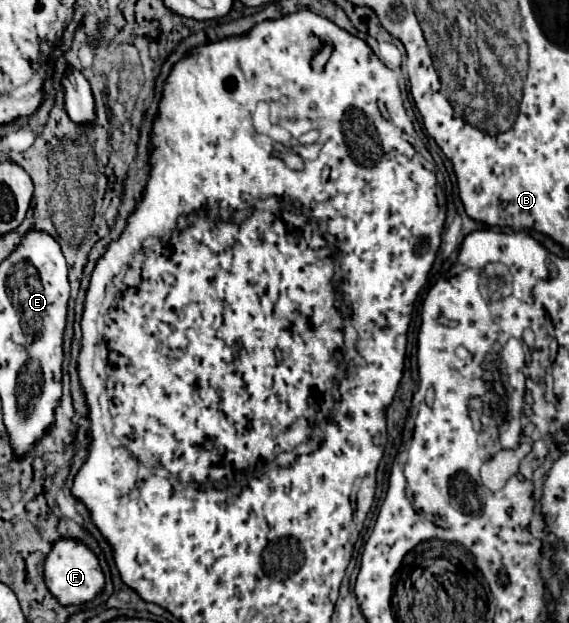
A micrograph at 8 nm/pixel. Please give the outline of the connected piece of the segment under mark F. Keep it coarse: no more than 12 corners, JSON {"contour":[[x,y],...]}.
{"contour":[[55,541],[45,583],[61,605],[91,601],[105,577],[97,555]]}

